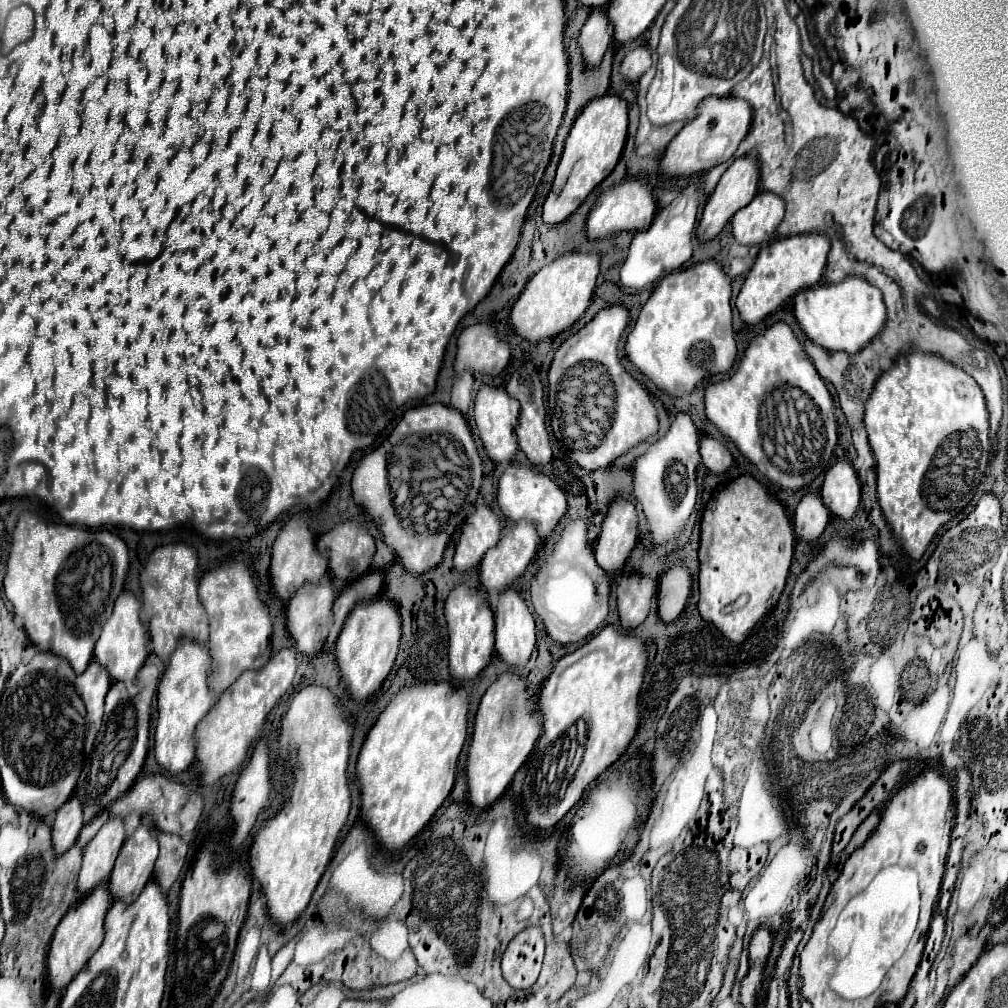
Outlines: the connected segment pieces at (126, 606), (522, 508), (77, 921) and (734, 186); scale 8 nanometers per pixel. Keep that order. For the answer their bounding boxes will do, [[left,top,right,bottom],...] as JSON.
[[95,593,147,683],[497,465,569,541],[47,883,111,991],[697,157,759,241]]

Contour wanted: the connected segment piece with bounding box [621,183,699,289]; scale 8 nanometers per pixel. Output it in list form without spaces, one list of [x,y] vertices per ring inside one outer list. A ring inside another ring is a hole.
[[[689,185],[685,191],[681,191],[675,201],[661,209],[651,227],[647,231],[635,233],[631,247],[629,247],[629,255],[625,259],[625,263],[621,265],[621,283],[625,287],[635,287],[635,289],[643,289],[651,283],[657,283],[663,279],[663,275],[681,269],[683,263],[687,263],[691,259],[691,251],[693,251],[693,229],[695,229],[695,219],[697,219],[697,207],[699,207],[699,189],[697,185]]]

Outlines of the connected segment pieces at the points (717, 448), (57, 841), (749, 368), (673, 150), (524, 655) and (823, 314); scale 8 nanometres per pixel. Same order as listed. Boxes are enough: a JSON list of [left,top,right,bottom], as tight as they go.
[[699,437,733,473],[53,797,83,855],[705,323,837,491],[659,97,751,179],[495,589,535,667],[795,277,887,355]]

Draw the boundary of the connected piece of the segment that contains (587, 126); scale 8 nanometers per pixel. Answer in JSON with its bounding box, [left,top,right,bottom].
[543,93,627,223]

